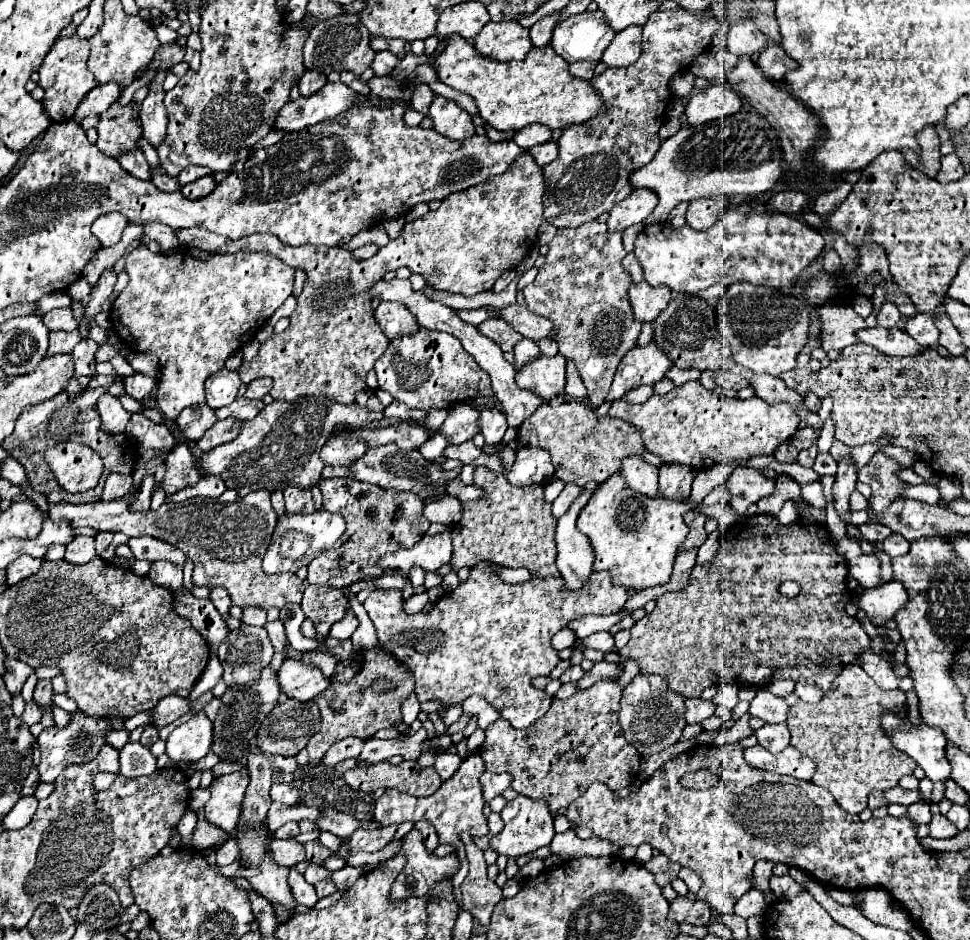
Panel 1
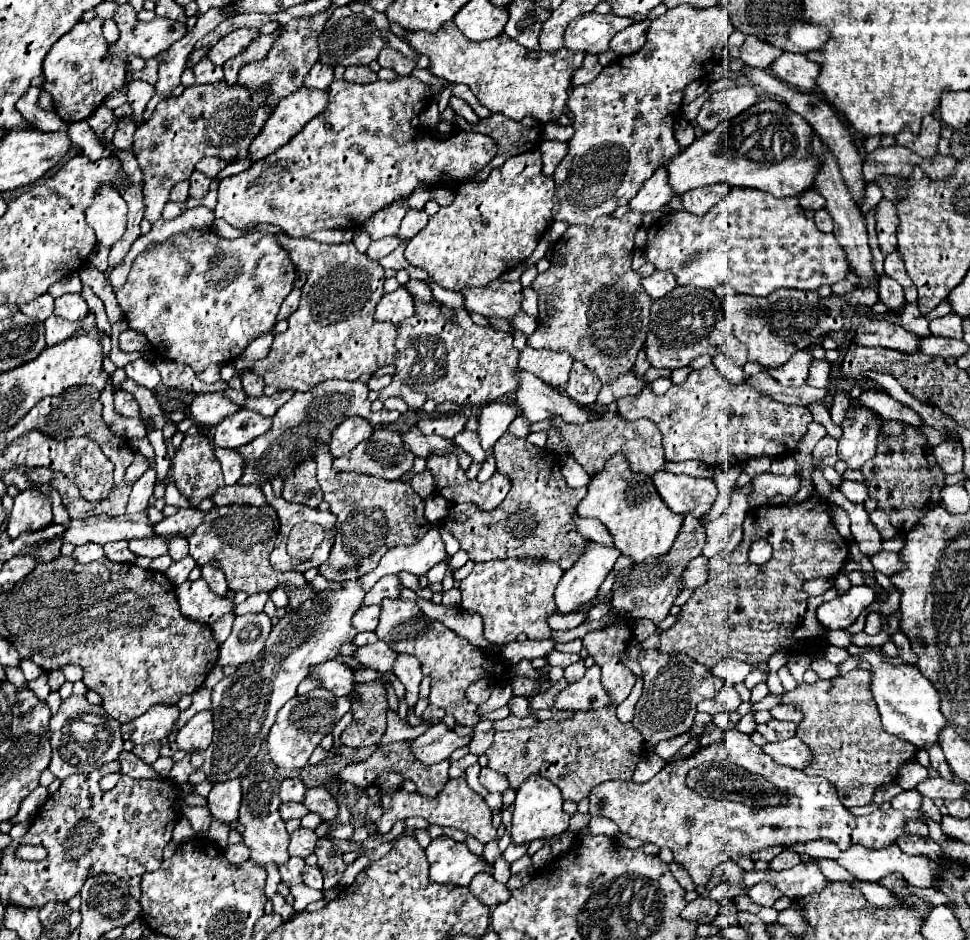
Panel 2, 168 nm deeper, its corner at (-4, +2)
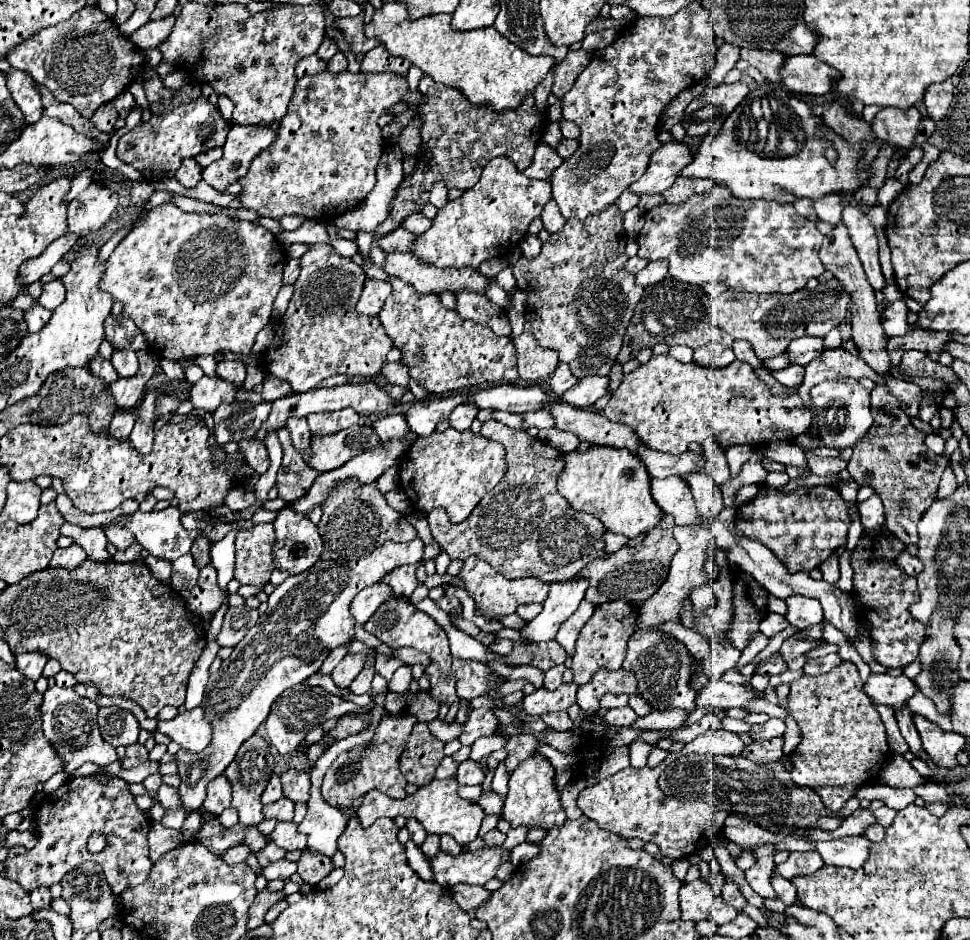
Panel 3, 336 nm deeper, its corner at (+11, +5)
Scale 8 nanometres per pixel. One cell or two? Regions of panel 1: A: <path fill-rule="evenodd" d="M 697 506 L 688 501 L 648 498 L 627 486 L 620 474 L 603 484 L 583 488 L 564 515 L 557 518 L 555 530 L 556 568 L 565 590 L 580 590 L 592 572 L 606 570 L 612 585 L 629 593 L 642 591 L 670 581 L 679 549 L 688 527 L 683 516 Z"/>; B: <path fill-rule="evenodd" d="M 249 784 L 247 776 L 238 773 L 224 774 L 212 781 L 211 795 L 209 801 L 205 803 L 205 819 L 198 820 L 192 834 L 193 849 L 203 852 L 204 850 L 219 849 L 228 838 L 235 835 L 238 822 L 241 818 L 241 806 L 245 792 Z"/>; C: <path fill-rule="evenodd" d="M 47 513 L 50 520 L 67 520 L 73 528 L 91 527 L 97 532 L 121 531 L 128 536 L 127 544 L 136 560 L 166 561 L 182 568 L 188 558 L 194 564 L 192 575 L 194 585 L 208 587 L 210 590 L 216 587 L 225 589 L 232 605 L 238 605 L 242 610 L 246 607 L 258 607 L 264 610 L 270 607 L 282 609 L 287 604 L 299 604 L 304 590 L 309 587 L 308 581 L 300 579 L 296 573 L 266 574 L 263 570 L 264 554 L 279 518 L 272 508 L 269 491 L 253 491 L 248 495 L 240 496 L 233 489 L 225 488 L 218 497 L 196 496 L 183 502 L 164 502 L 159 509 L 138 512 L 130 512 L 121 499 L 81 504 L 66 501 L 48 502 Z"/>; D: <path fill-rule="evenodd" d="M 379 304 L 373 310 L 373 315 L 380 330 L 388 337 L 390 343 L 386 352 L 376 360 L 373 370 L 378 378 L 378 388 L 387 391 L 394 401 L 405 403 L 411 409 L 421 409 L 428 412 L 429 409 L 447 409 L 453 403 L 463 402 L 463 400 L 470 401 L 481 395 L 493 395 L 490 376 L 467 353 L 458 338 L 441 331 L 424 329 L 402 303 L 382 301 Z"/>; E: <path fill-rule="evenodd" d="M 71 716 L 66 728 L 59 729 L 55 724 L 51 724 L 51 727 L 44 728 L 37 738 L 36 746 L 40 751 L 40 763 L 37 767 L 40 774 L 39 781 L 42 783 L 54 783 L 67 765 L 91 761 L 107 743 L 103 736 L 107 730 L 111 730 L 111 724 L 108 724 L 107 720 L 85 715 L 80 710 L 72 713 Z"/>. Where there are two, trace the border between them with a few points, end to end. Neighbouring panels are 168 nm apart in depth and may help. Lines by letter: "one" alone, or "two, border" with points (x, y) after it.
A: two, border (594, 487), (576, 520), (576, 527), (591, 546), (594, 556), (593, 571)
B: two, border (204, 820), (218, 826), (231, 836)
C: two, border (129, 538), (148, 535), (166, 540), (181, 550), (186, 558)
D: two, border (420, 326), (413, 334), (404, 334), (390, 341)
E: one

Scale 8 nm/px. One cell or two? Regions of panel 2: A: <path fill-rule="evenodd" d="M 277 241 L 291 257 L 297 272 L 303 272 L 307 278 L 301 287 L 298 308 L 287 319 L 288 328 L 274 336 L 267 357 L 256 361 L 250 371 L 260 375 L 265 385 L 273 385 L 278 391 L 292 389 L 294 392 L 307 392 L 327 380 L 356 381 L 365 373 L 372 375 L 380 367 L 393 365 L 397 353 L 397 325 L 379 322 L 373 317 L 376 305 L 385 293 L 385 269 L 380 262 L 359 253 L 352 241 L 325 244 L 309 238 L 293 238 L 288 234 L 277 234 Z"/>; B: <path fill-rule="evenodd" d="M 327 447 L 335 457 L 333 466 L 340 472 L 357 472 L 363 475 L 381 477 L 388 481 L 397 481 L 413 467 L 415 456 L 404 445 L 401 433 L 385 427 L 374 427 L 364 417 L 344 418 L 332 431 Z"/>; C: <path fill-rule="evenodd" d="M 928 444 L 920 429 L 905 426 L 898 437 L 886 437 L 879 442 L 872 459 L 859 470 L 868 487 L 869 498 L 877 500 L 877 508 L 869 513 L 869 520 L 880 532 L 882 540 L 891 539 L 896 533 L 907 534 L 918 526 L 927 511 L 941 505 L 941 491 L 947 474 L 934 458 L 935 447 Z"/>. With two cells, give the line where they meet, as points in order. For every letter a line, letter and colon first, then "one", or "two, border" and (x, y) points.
A: one
B: two, border (375, 428), (366, 440), (360, 441), (343, 455), (335, 458)
C: two, border (877, 507), (879, 506), (887, 513), (888, 519), (897, 532)

